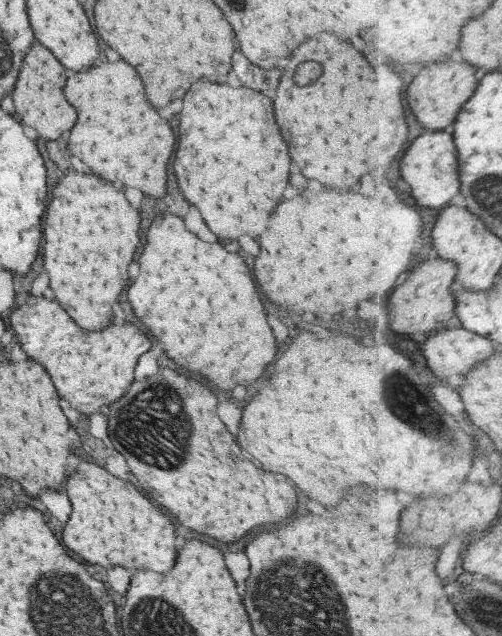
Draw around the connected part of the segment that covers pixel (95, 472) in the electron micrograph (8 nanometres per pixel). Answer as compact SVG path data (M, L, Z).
M83 460L75 480L67 482L67 494L73 504L73 514L63 530L63 542L77 556L103 568L129 566L131 560L135 570L169 572L173 568L177 558L173 522L133 484L113 478L97 463Z

